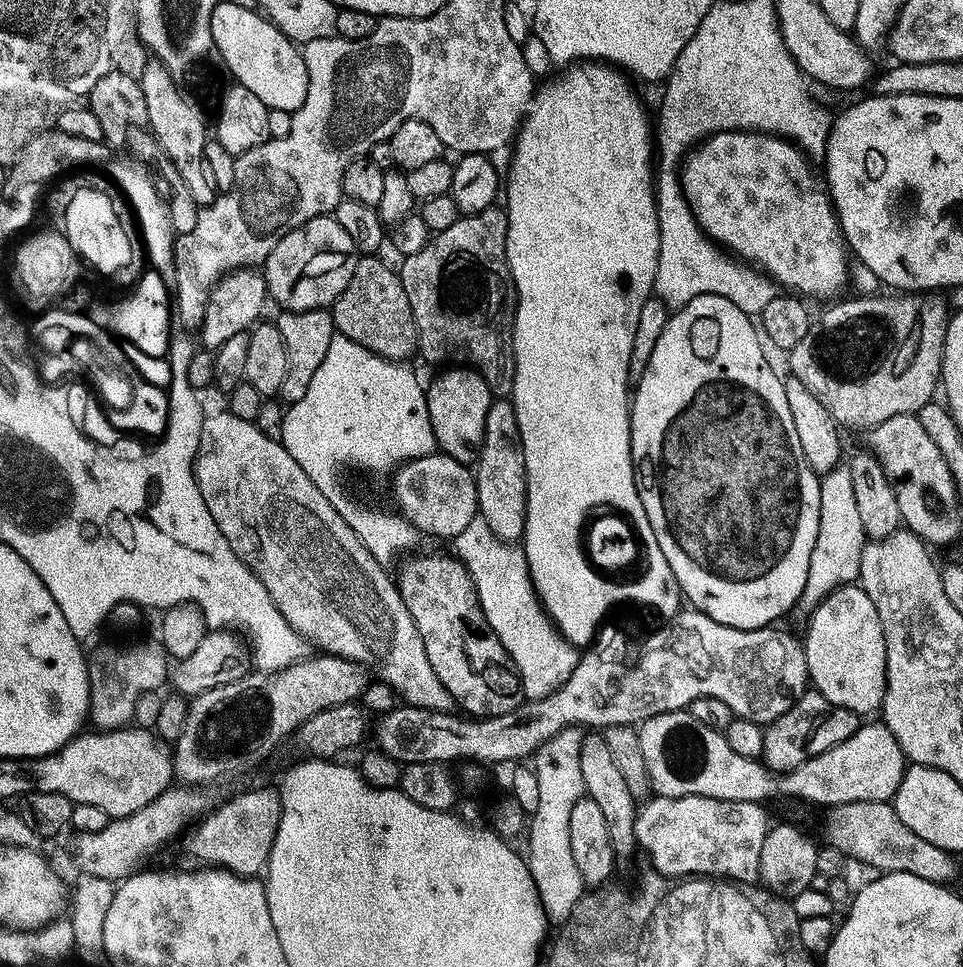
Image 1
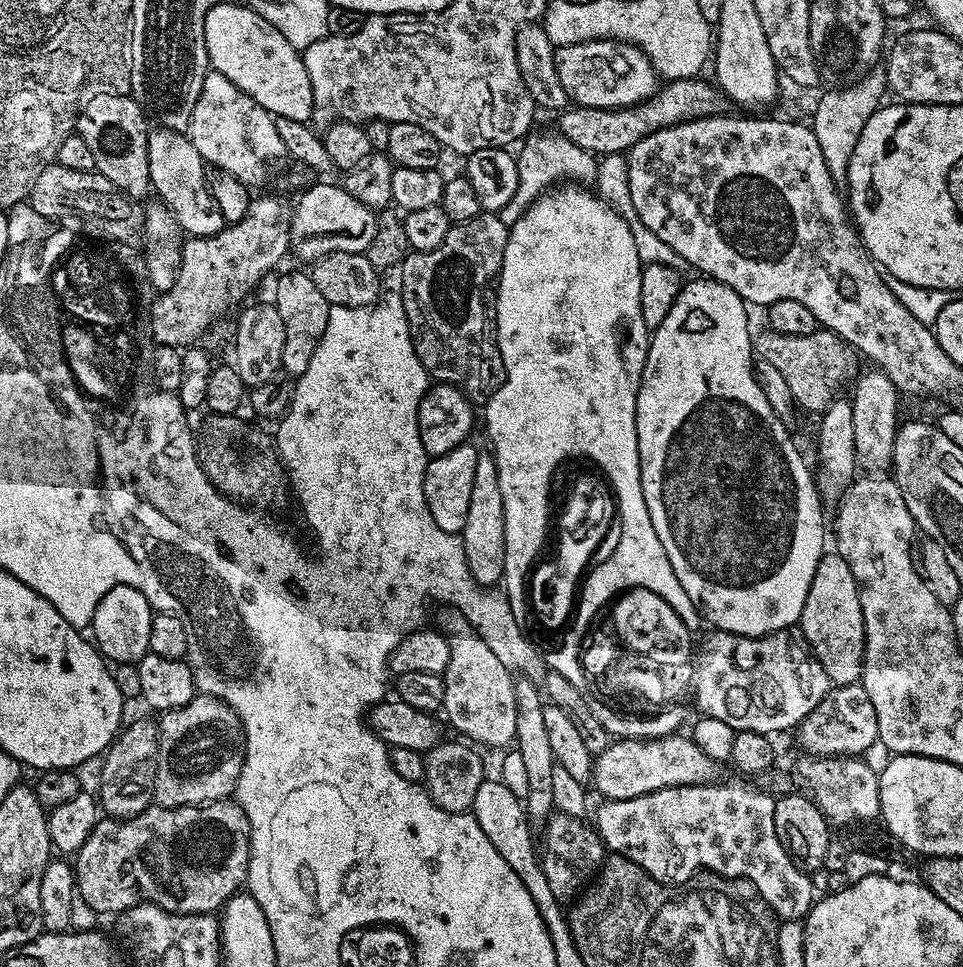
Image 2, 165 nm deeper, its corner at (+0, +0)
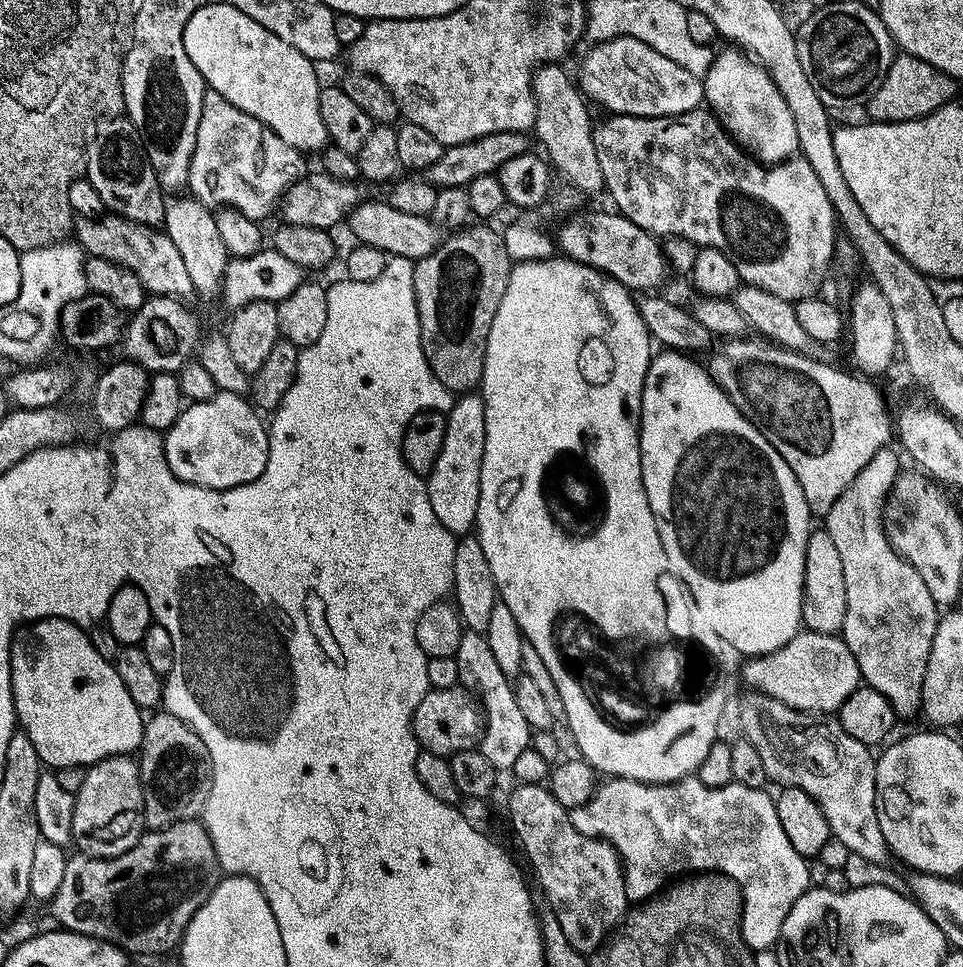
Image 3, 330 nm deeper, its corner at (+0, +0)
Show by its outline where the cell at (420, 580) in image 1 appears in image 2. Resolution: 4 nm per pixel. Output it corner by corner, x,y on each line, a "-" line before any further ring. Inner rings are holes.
444,606
436,616
435,627
445,636
450,646
449,665
446,666
443,677
446,686
446,698
442,709
443,715
448,715
448,720
461,732
461,737
467,738
473,745
485,744
488,748
500,748
504,750
515,741
515,684
513,673
486,646
486,642
478,634
475,623
466,614
462,614
457,608

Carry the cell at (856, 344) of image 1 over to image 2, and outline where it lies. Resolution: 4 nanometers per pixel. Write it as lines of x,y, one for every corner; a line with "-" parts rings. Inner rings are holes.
771,330
756,332
754,336
754,352
757,357
770,362
786,378
795,403
808,412
823,414
828,404
841,390
840,383
844,376
855,377
857,353
851,344
835,336
833,332
818,330
814,334
795,336
794,334
778,334

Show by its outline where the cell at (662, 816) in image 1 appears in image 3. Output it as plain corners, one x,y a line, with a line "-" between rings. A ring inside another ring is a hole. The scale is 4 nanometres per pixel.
695,775
685,776
669,784
644,784
641,780
608,778
593,791
592,797
569,811
574,830
582,830
587,836
597,836
614,845
624,865
624,885
629,901
648,900
669,882
685,874
720,872
732,876
741,887
749,905
760,904
760,908
745,911
741,922
741,936
752,950
775,949
782,934
782,922
786,914
798,902
798,898
810,887
810,864
786,838
782,822
778,822
775,799
767,796
764,788
751,788
735,782
711,788

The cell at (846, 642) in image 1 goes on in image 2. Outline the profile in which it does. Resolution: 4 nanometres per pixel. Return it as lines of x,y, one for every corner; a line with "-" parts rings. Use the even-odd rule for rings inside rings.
839,554
821,556
806,594
798,627
804,632
813,656
822,670
826,670
833,685
855,684
861,679
864,670
864,619
860,588
854,574
850,574
850,566
846,566

